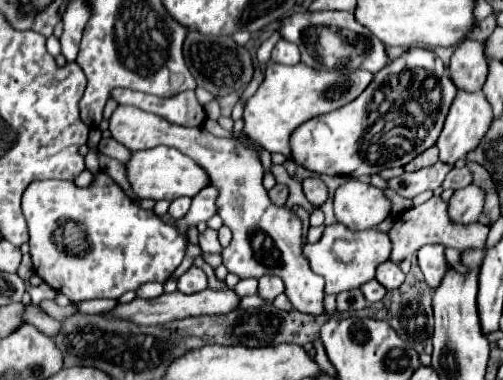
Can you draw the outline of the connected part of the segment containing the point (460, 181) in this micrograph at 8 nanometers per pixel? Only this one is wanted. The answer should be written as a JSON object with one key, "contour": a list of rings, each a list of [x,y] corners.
{"contour":[[[453,168],[445,182],[443,182],[443,188],[453,188],[453,190],[459,190],[459,188],[465,188],[471,184],[471,172],[467,168]]]}

